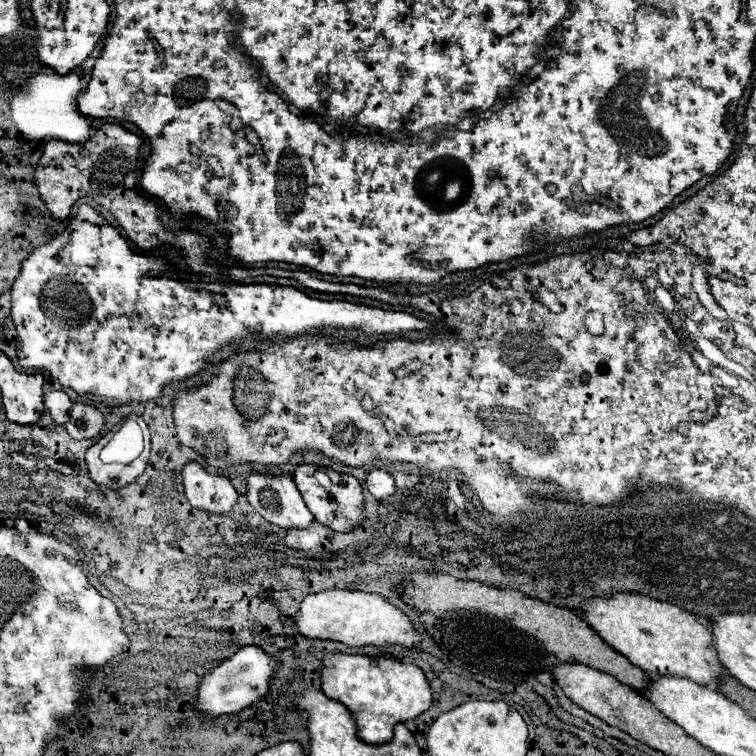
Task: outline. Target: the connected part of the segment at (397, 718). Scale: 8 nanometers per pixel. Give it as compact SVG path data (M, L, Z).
M341 652L325 654L323 666L321 666L321 690L327 698L341 702L353 714L353 718L357 722L357 736L367 744L389 742L393 738L393 726L397 722L407 722L411 718L417 718L433 702L431 686L429 686L425 674L421 672L421 668L399 662L395 658L385 658L385 656L369 658L369 656L359 656L359 654L341 654Z

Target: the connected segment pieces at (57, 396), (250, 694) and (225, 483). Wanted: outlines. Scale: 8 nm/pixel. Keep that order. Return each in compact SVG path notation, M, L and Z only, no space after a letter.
M53 390L53 392L45 394L45 408L49 410L51 418L57 424L65 424L69 420L71 406L73 406L73 402L69 400L69 396L63 390Z
M245 646L239 648L231 658L223 660L219 666L215 666L201 682L197 684L197 700L193 702L193 708L199 712L205 712L205 716L215 718L223 714L235 714L259 698L263 698L269 690L269 678L275 672L275 660L269 658L261 648L257 646Z
M187 462L181 470L185 496L191 506L225 514L237 502L237 492L225 476L207 472L199 462Z

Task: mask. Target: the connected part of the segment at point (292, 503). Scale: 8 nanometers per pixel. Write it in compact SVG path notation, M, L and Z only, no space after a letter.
M249 474L247 478L249 504L271 524L281 528L307 528L313 514L303 502L289 474Z

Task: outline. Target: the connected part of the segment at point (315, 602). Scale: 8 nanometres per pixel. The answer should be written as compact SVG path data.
M327 590L307 594L301 602L301 608L295 614L295 628L305 638L337 640L347 646L401 644L411 648L421 640L409 618L399 608L395 608L377 594L357 590Z

